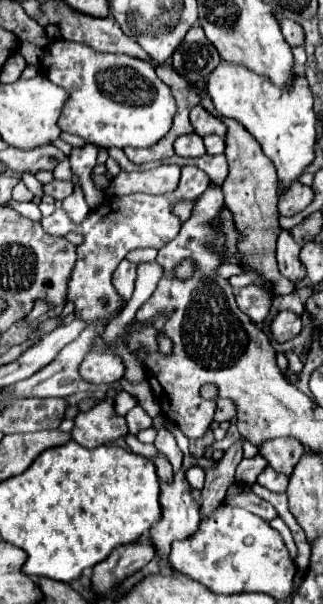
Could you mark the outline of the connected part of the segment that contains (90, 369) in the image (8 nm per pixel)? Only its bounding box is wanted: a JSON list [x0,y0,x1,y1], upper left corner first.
[80,353,126,383]

